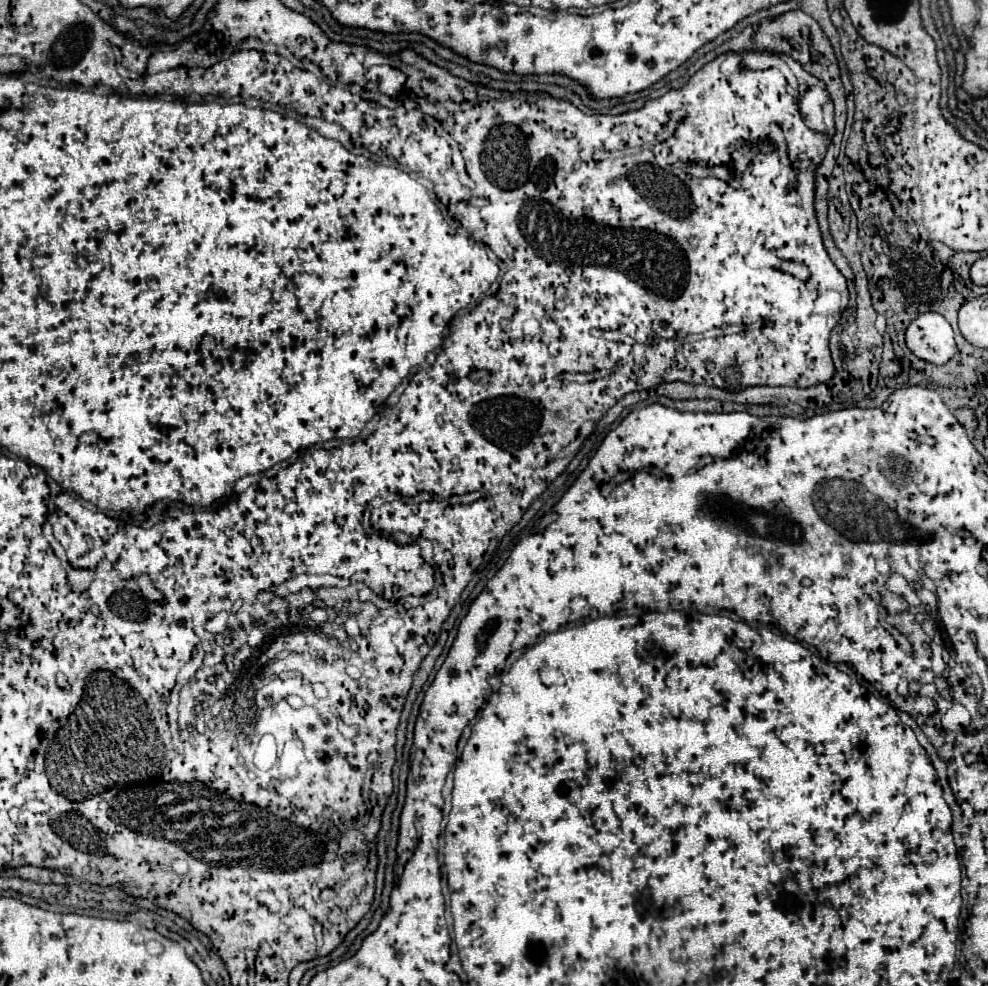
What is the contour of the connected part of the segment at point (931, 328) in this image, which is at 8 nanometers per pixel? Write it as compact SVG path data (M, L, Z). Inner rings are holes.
M937 312L917 316L905 334L909 350L931 364L945 364L955 354L955 340L951 324Z

